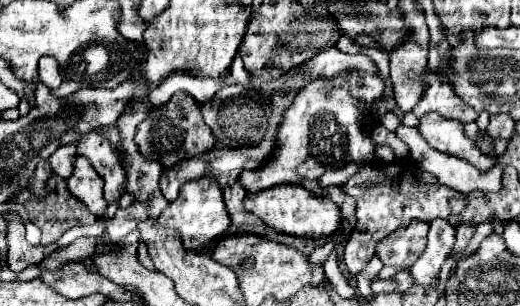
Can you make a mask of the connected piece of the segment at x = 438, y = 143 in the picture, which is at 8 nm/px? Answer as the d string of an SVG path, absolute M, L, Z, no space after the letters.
M427 113L419 119L417 129L433 149L461 157L481 171L489 171L495 165L493 157L483 155L477 145L463 135L461 121L451 121L437 113Z

